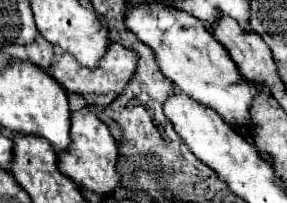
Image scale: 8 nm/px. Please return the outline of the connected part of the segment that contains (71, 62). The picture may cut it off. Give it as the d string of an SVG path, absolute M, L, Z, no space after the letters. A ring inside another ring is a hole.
M110 43L108 53L104 55L104 59L100 61L100 65L96 69L88 69L88 67L78 65L76 59L72 59L72 55L68 55L68 53L56 55L52 59L52 77L68 93L82 95L88 105L108 107L112 103L112 99L116 99L116 95L120 95L120 91L124 91L124 87L128 85L128 79L132 79L132 75L136 73L136 67L138 67L138 55L136 55L136 51L126 49L120 43Z

